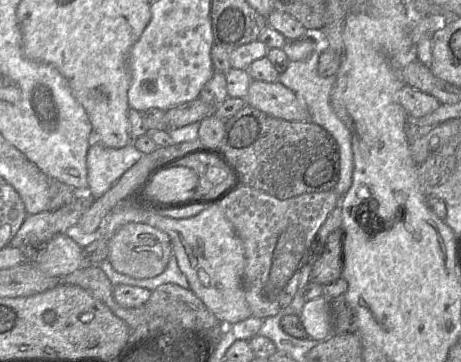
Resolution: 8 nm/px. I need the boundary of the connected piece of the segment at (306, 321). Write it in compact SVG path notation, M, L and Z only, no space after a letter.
M322 295L306 301L300 319L309 338L323 342L334 334L330 300Z

